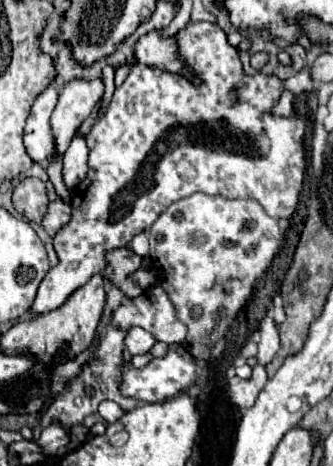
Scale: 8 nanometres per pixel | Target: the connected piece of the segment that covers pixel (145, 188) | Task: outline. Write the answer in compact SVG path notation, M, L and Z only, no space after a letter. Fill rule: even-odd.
M188 23L188 27L176 33L176 43L178 49L186 49L186 63L200 83L194 85L192 77L136 63L126 81L116 87L106 115L100 117L86 135L90 149L88 173L72 191L72 221L54 237L60 263L50 269L40 283L36 299L28 309L30 315L58 309L78 287L104 269L104 251L126 247L134 235L148 231L170 203L196 191L226 199L254 199L274 219L290 219L296 211L306 167L302 145L306 127L300 117L284 119L270 113L284 91L282 81L264 73L248 77L242 71L236 47L228 45L226 33L216 23ZM202 123L208 123L210 131L210 141L206 139L206 143L198 143L200 129L196 127Z

